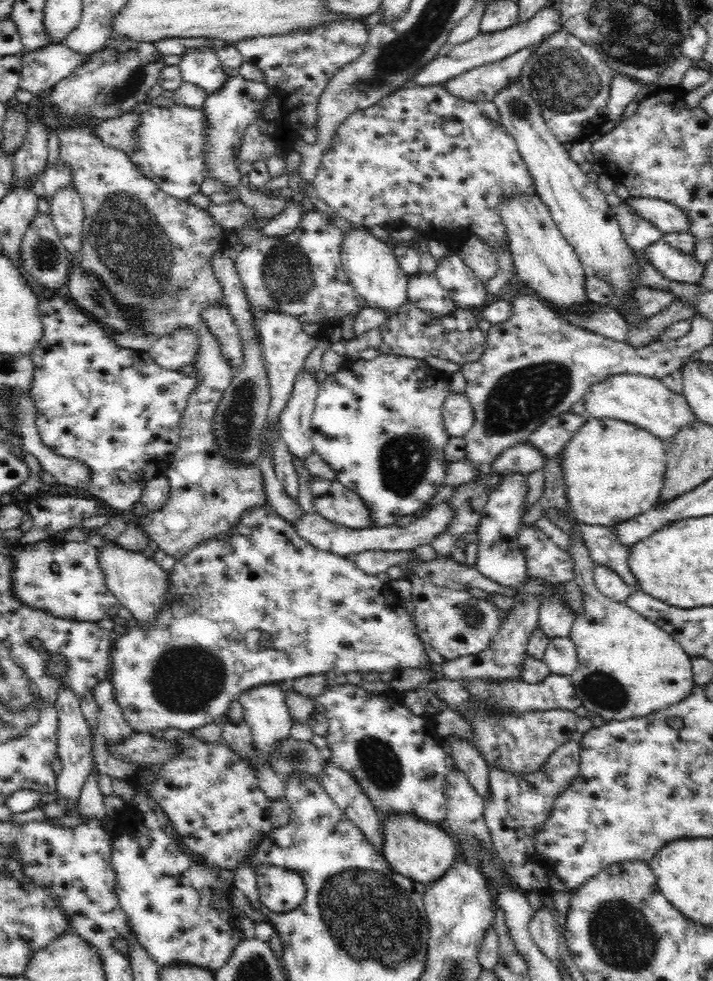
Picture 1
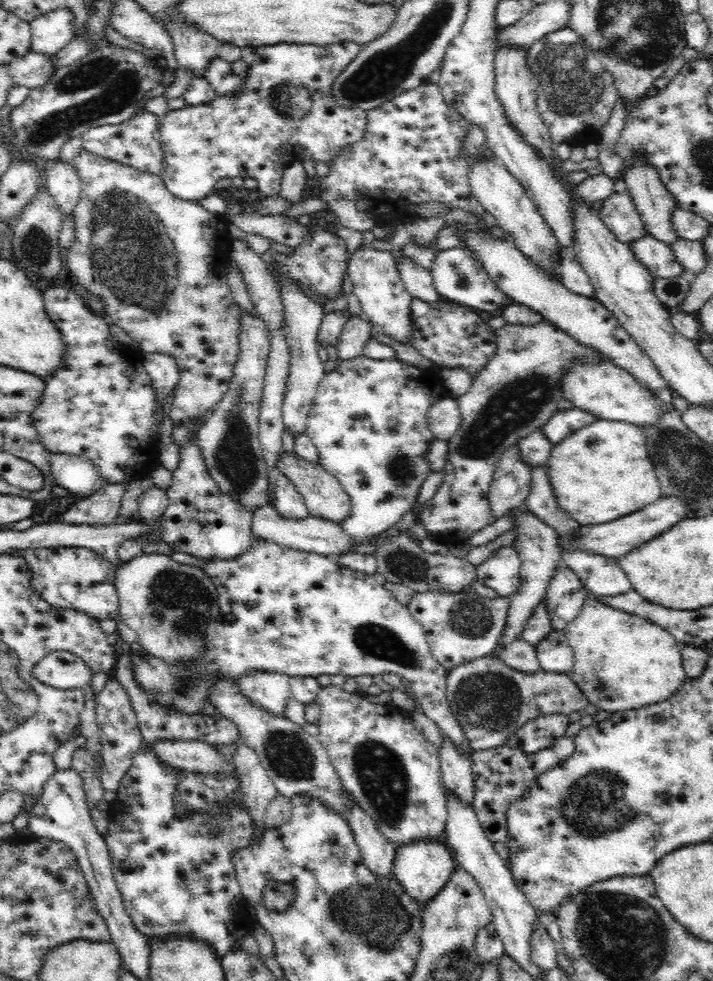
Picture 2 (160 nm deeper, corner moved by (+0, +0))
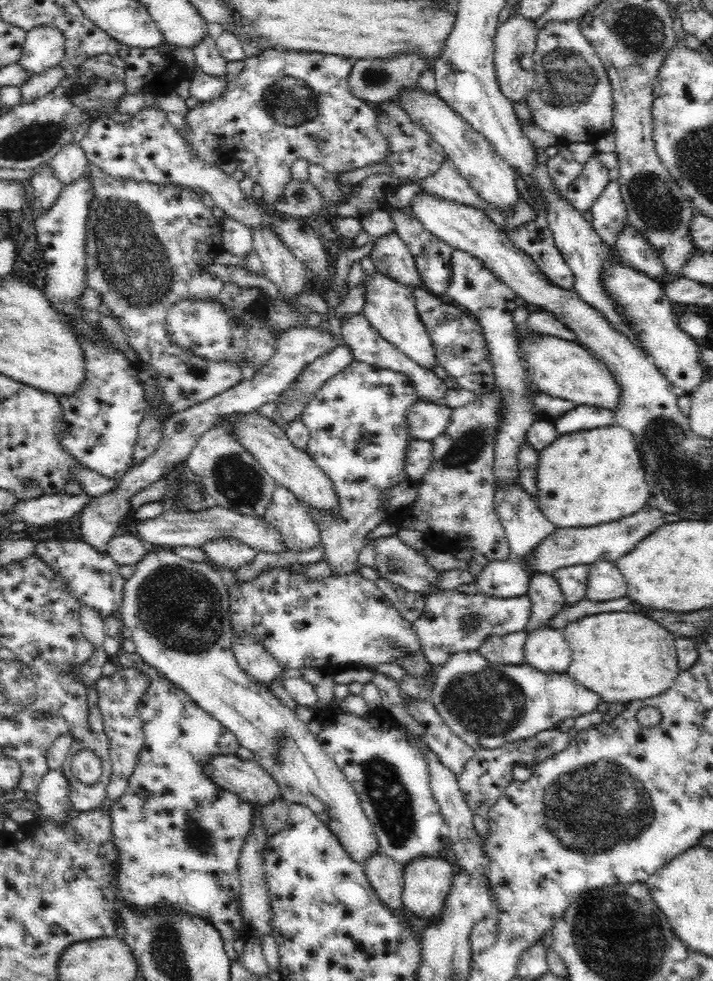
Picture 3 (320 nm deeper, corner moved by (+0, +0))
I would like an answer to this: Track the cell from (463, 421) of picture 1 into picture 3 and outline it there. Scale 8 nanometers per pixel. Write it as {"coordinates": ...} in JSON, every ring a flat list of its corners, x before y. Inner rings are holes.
{"coordinates":[[414,402,406,411,404,423,408,435,416,440,431,441,444,432,453,409,446,405]]}

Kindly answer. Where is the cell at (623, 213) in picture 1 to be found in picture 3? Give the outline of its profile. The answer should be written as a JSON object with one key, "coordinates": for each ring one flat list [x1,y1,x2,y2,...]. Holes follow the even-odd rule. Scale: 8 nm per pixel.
{"coordinates":[[610,181,602,194,594,200,591,206,593,221,591,225,601,236,601,239,611,248,620,234,620,226,626,222,626,205,620,194,617,181]]}

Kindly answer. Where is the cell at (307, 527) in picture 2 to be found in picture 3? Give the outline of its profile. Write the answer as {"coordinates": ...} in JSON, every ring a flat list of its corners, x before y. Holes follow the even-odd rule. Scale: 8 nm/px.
{"coordinates":[[211,505,199,512,184,512,182,514,162,514,149,521,140,521,136,526,138,537,148,546,156,549,176,547,203,548,204,544,214,540,224,542,226,538,236,540,257,552,280,552,285,548,281,536,277,536,269,524,254,516,242,516,232,510]]}

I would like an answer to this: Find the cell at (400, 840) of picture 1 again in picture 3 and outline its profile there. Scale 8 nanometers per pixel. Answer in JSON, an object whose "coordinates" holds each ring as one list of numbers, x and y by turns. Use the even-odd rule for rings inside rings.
{"coordinates":[[418,857,403,867,404,888,402,893,403,906,412,915,418,917,424,926,431,925,443,911,453,876,457,873,455,863,447,858]]}

